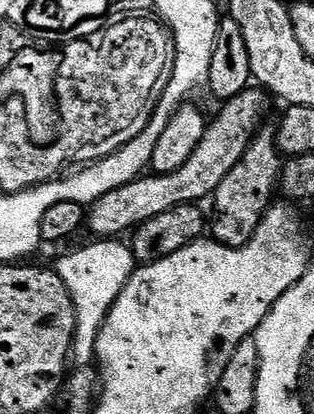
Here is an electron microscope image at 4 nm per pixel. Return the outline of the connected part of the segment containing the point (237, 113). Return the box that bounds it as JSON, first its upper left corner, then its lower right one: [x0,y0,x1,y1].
[86,87,269,239]

